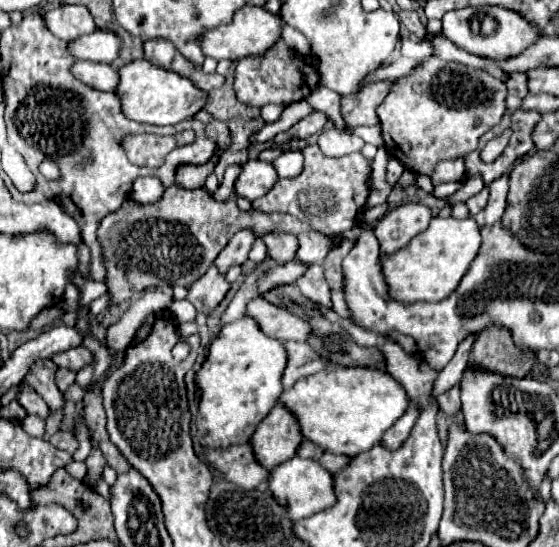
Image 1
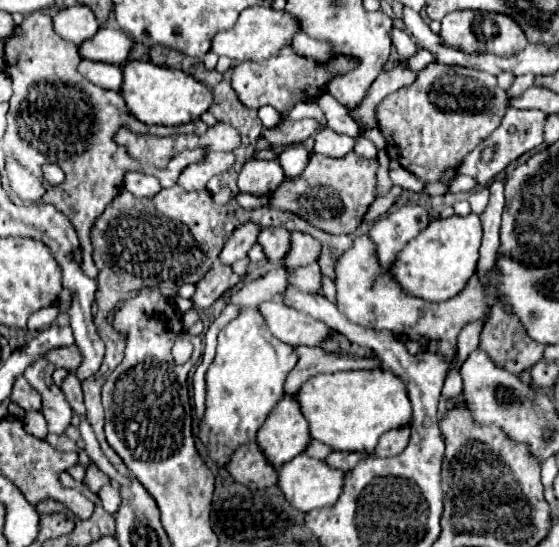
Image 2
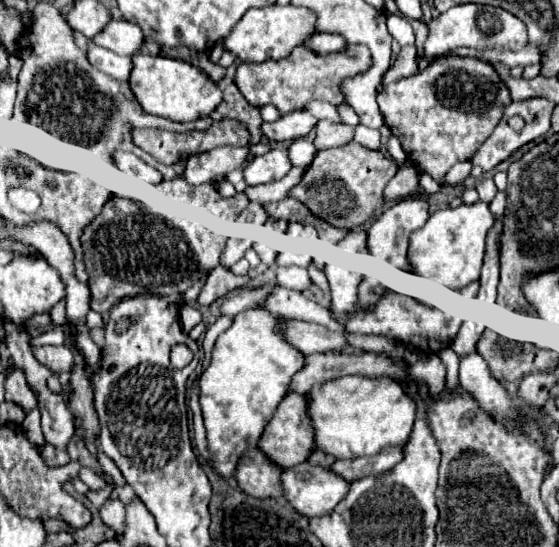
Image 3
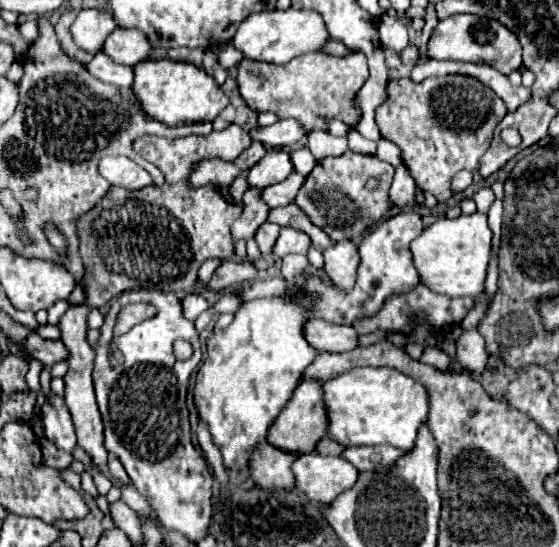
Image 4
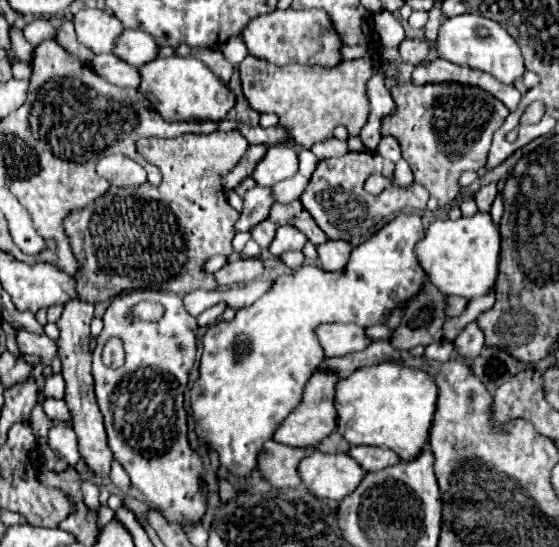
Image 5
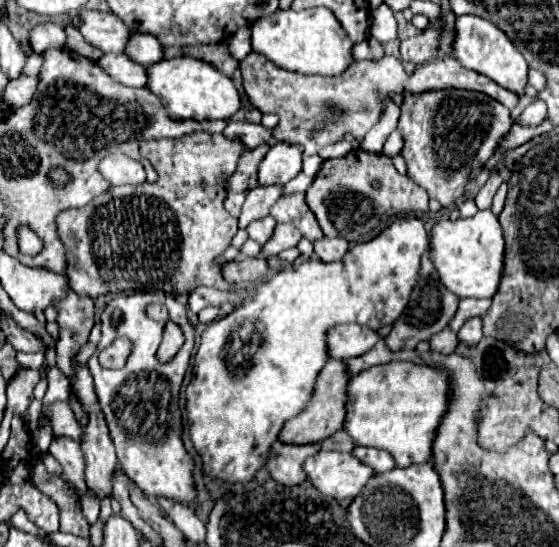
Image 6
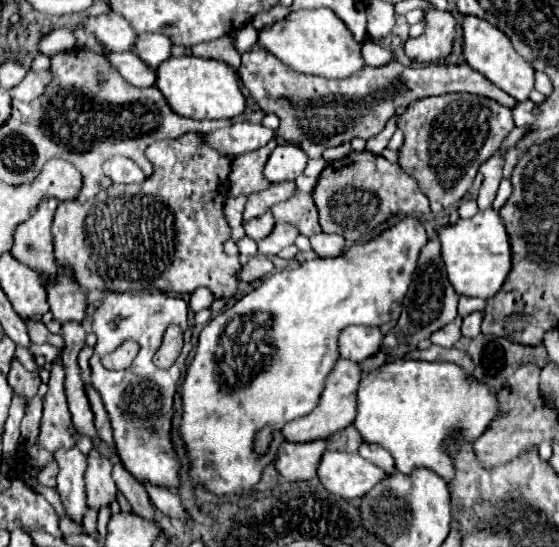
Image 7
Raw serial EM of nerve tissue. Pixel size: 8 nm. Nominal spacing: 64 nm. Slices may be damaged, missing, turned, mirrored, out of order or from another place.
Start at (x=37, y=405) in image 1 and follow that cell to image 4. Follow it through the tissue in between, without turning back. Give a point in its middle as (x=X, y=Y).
(x=11, y=374)

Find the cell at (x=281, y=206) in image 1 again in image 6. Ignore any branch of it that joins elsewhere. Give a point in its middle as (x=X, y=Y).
(x=351, y=196)

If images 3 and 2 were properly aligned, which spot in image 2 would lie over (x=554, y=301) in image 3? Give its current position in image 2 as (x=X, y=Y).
(x=549, y=312)

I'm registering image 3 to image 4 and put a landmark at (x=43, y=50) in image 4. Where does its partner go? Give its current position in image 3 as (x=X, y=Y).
(x=48, y=38)

